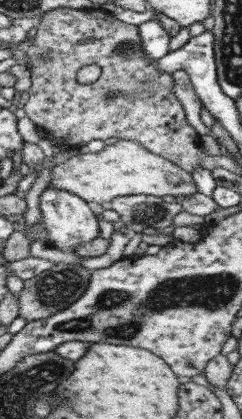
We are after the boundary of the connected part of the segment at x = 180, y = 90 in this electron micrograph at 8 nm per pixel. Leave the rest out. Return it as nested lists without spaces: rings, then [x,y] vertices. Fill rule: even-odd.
[[[177,70],[169,73],[173,80],[173,93],[180,102],[181,107],[185,112],[185,119],[187,123],[197,132],[198,135],[209,134],[212,136],[210,128],[205,127],[200,121],[201,104],[199,98],[196,96],[192,85],[190,84],[188,75],[185,71]]]

